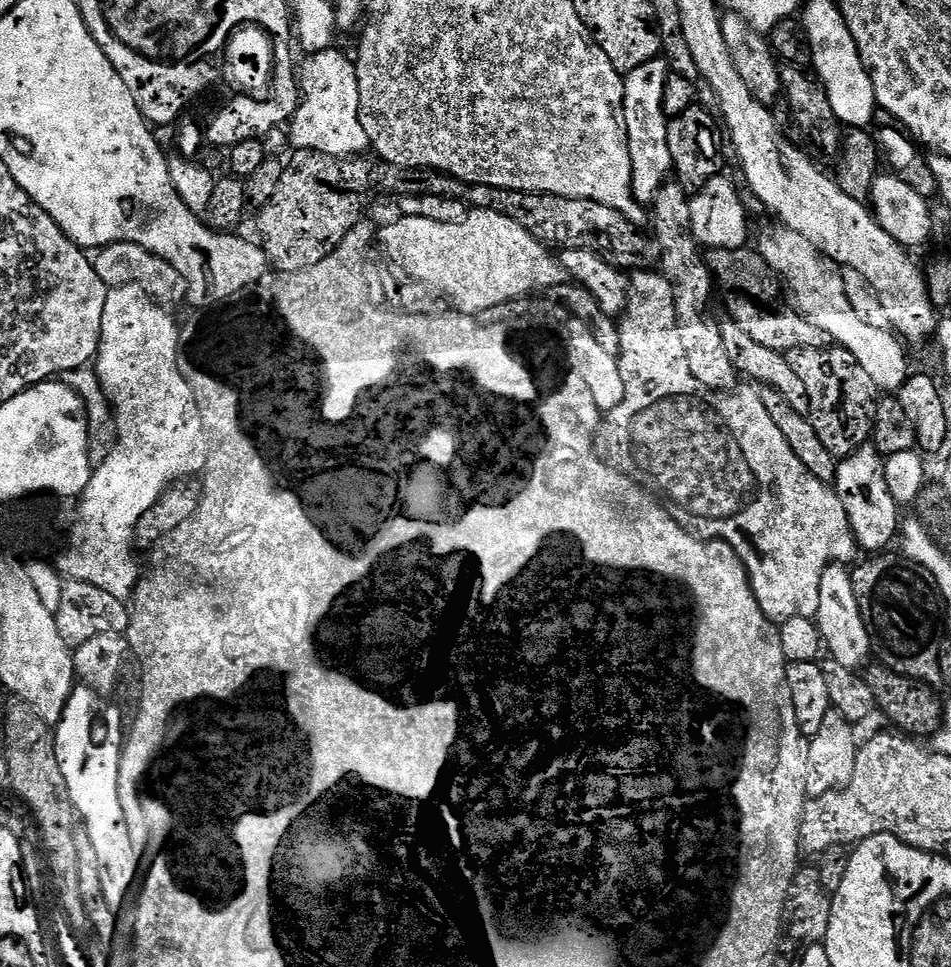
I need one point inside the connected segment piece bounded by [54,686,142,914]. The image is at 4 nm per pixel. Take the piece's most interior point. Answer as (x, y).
(91, 769)

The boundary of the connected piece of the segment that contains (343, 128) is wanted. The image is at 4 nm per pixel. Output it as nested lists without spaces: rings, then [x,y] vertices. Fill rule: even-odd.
[[[333,46],[305,55],[304,65],[299,65],[298,87],[301,97],[290,121],[291,147],[318,150],[322,154],[341,158],[356,158],[367,153],[370,145],[358,114],[356,65],[351,55],[347,56],[338,49],[339,47]]]

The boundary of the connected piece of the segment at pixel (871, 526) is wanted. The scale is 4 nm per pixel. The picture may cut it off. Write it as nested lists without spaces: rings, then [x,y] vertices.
[[[871,443],[863,444],[857,452],[851,452],[836,465],[834,487],[842,506],[846,506],[846,518],[850,518],[852,533],[857,545],[865,553],[880,554],[892,539],[897,539],[902,528],[901,509],[886,484],[885,457]]]

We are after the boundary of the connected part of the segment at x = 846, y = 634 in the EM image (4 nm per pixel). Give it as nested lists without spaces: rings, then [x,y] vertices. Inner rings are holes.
[[[830,564],[822,574],[818,586],[818,610],[814,621],[820,631],[823,647],[828,650],[831,659],[842,662],[842,666],[853,670],[860,670],[869,663],[873,655],[870,634],[860,617],[858,600],[854,598],[852,573],[843,564]],[[869,656],[869,657],[868,657]]]

